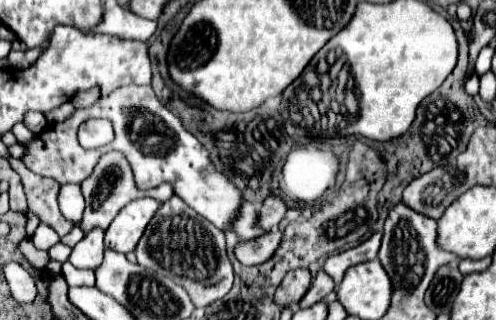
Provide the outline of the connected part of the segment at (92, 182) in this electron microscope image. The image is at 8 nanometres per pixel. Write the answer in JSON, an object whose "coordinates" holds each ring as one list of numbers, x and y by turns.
{"coordinates":[[107,152,101,156,99,164,95,166,93,174,81,184,81,190,83,190,83,196,85,196,85,212,83,212,83,218,81,218,81,230,87,234,91,232,93,228,101,228,105,230,113,218,119,214,119,210,129,204,131,200,137,200,137,198,153,198,153,200,167,200,173,196,171,192,171,184,161,184,157,188,151,188,151,190,139,190,135,186,135,180,133,180,133,172,125,160,125,156,121,152]]}

